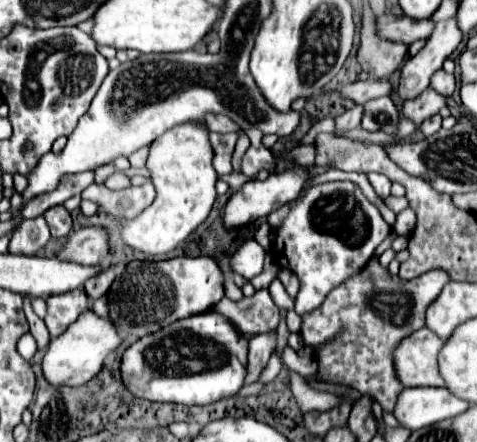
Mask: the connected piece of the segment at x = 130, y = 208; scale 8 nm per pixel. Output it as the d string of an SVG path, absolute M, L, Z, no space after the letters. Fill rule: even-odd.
M147 181L141 187L127 187L123 191L109 191L105 185L89 185L83 191L83 199L97 201L103 211L113 217L137 217L155 199L155 187Z

